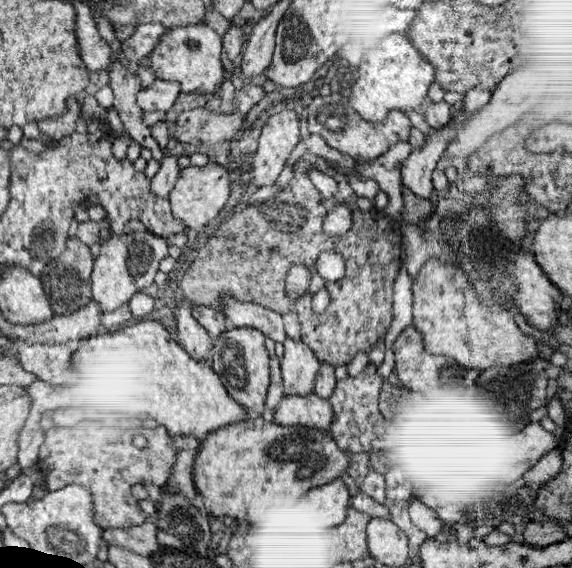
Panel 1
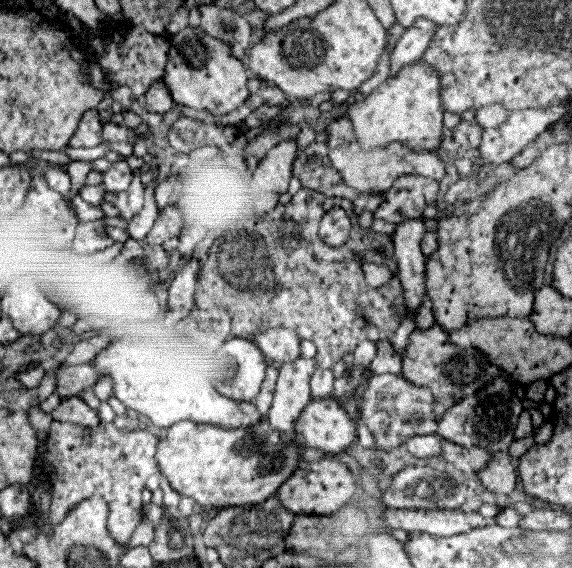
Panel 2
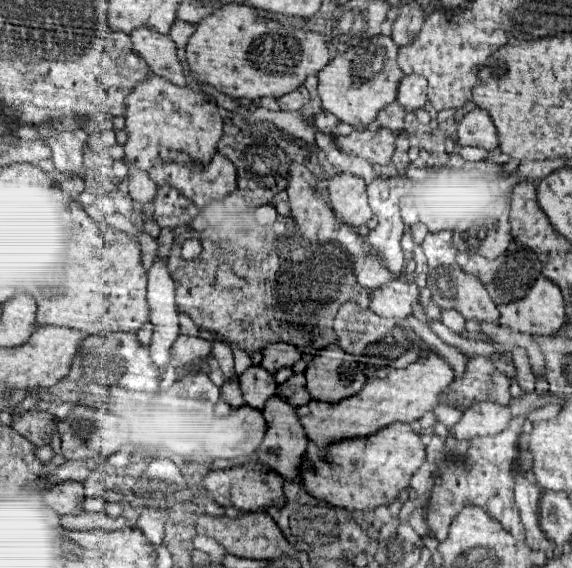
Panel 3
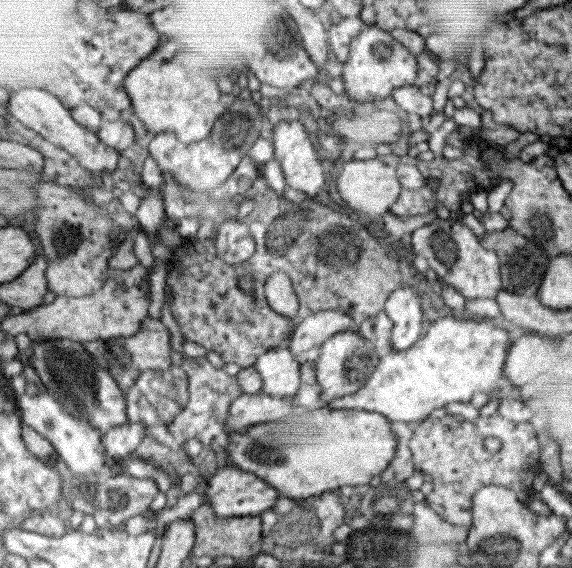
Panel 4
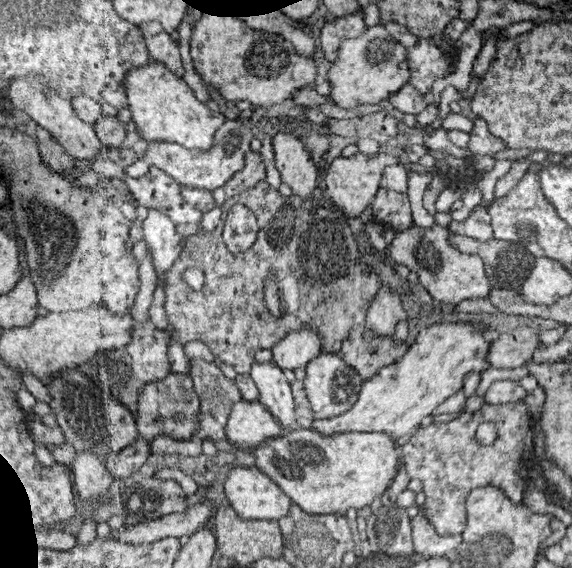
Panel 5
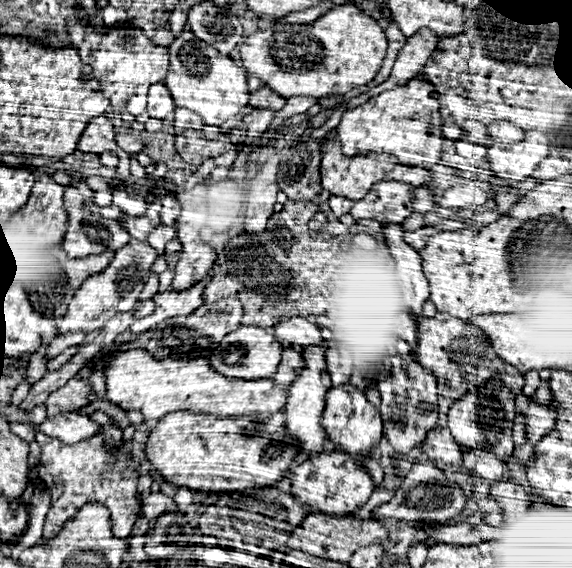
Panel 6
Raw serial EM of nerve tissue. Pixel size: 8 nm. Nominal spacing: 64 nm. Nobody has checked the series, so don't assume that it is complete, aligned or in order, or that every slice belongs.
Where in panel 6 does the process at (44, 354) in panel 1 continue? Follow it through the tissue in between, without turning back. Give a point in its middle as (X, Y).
(70, 398)

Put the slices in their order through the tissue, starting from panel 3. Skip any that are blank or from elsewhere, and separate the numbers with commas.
3, 6, 2, 5, 4, 1

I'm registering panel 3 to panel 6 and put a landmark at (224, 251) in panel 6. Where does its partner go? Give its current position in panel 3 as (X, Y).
(353, 249)

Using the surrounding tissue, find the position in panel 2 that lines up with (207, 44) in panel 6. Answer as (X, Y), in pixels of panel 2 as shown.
(213, 43)

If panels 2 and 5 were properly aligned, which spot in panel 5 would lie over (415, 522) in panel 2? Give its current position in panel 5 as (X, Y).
(170, 530)

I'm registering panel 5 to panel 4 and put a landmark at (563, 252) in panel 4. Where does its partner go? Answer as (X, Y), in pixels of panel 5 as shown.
(547, 253)

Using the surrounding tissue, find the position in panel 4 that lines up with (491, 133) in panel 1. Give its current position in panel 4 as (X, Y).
(74, 149)

